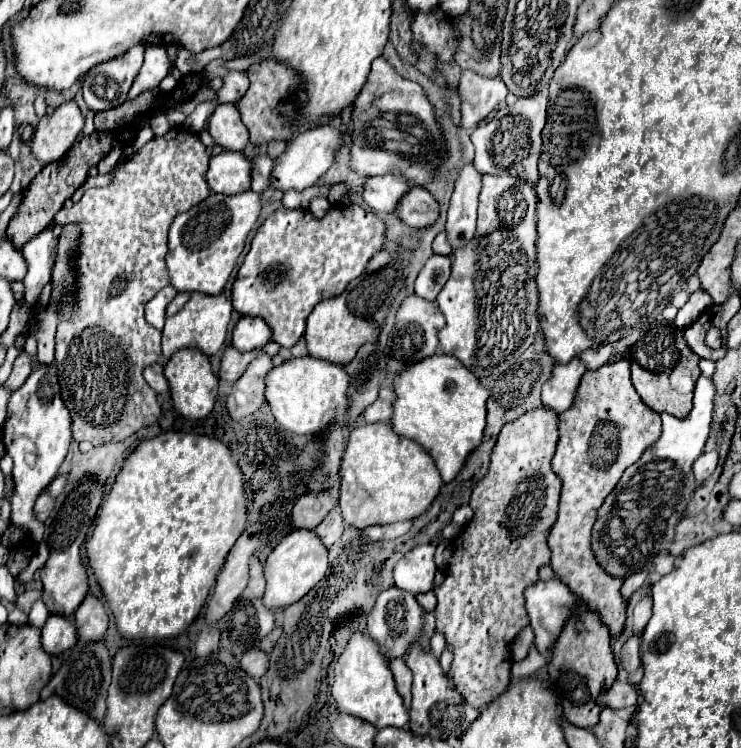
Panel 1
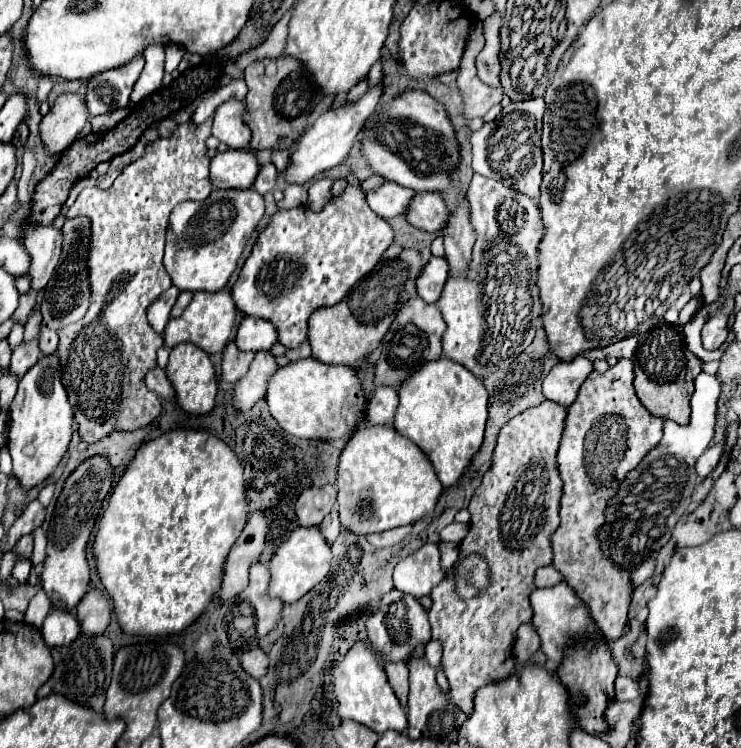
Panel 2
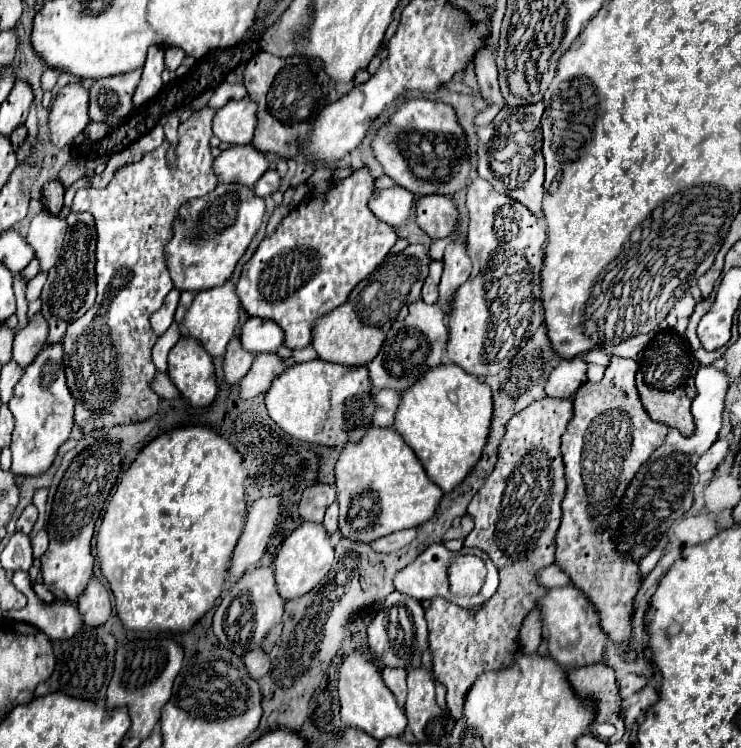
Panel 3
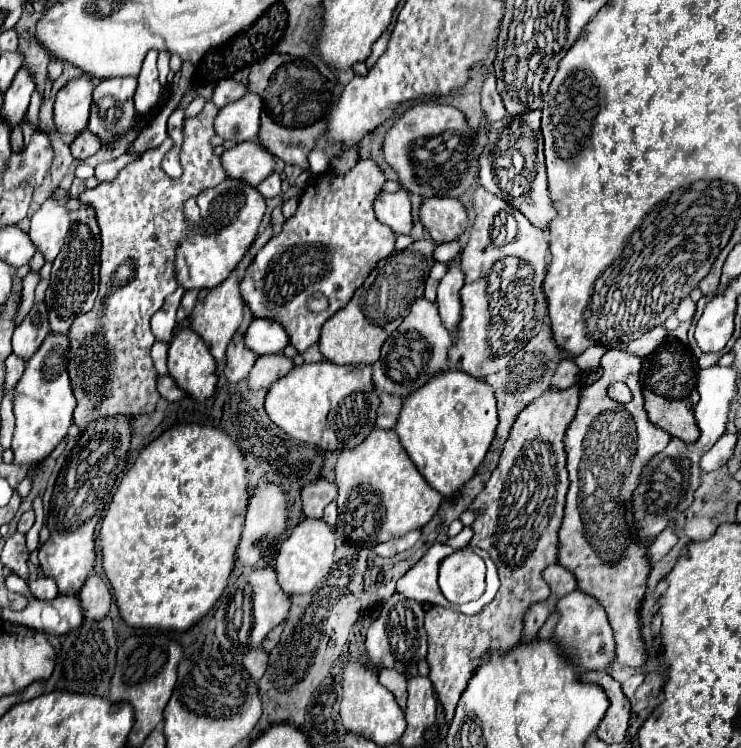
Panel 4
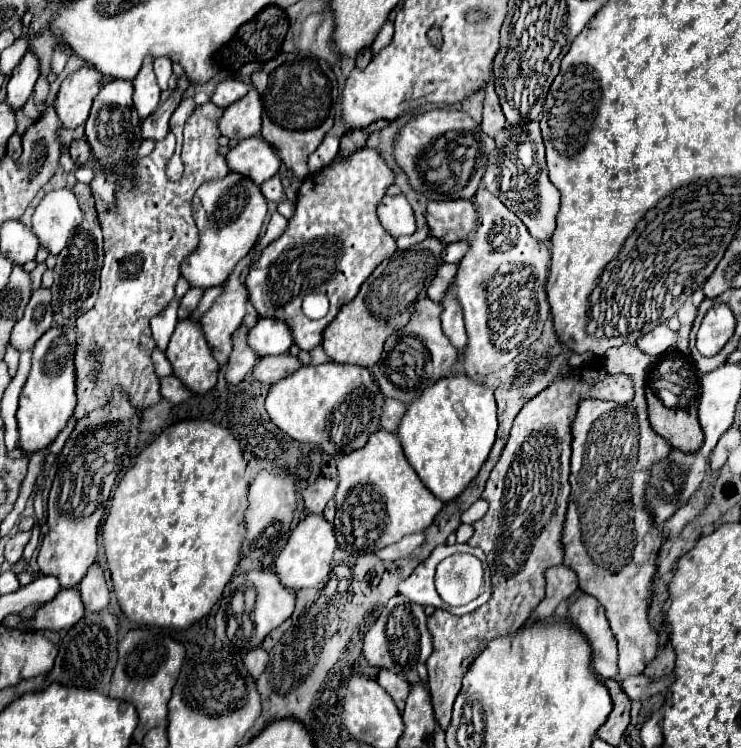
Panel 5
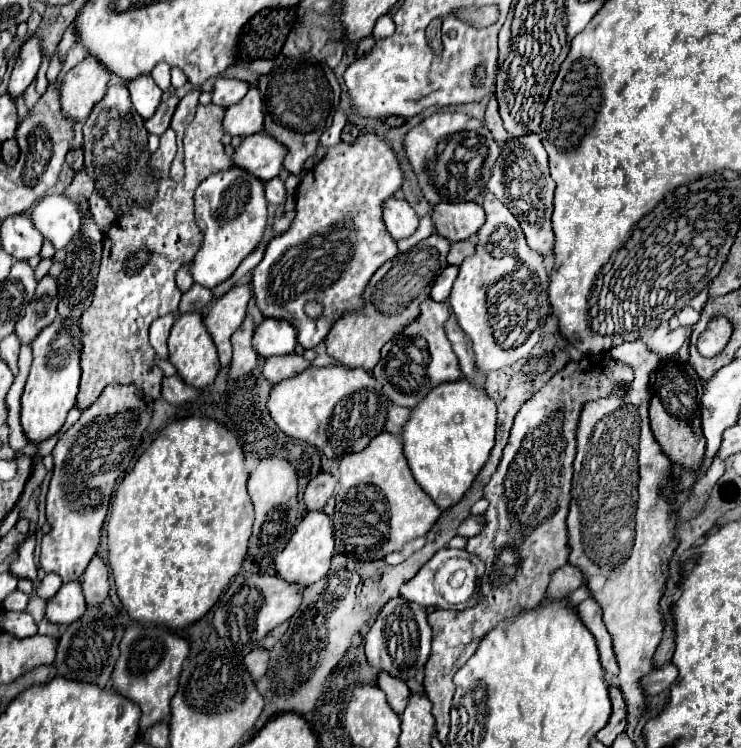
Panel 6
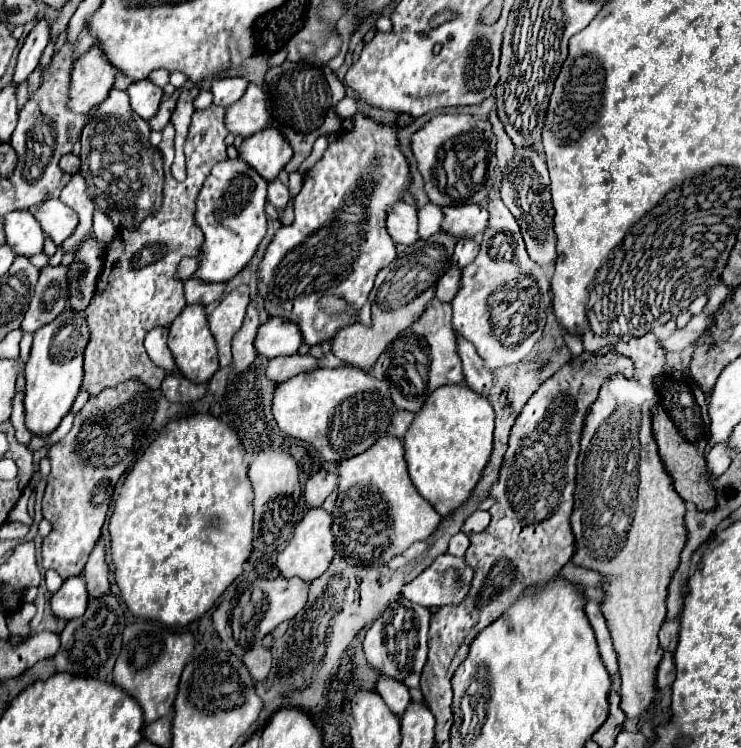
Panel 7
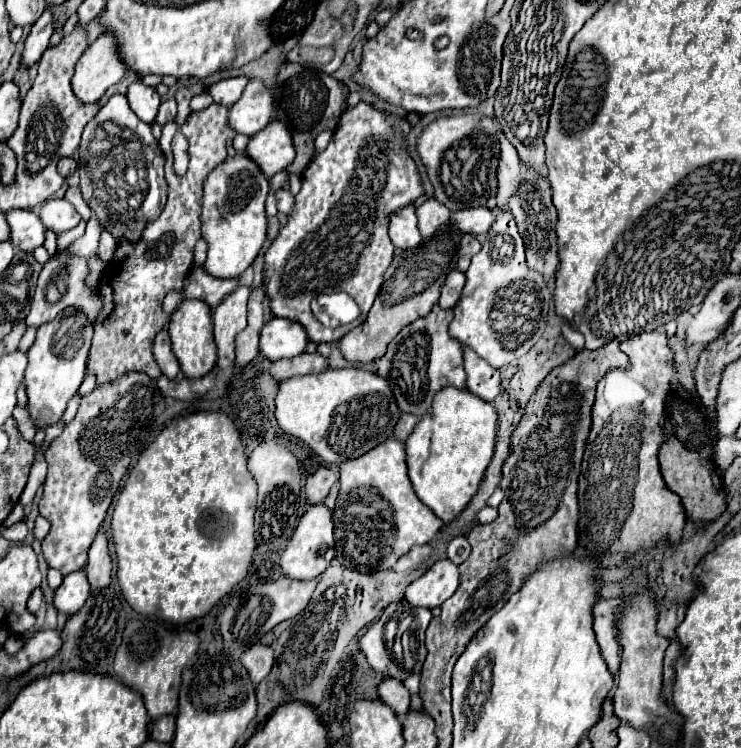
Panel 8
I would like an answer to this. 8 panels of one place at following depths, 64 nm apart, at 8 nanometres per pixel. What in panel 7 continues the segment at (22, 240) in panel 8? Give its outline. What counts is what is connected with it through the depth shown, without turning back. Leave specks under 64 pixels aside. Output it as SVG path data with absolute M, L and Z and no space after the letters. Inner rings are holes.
M16 210L4 216L4 232L6 244L10 244L12 250L20 256L34 256L42 250L44 232L40 222L28 210Z

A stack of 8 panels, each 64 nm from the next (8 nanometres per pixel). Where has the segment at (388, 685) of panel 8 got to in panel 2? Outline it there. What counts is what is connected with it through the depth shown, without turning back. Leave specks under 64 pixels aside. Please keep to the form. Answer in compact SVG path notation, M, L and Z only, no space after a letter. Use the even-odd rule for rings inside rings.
M390 662L386 664L386 676L388 682L396 694L396 698L400 700L402 706L406 706L408 700L408 666L404 662Z

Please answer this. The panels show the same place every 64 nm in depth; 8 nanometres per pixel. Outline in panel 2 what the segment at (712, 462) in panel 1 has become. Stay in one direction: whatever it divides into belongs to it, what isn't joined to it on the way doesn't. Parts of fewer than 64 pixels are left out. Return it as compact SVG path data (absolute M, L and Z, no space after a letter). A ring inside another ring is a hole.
M714 444L708 448L708 452L704 452L704 456L700 456L700 460L696 462L696 472L700 478L706 478L718 464L720 456L722 456L724 446L722 444Z

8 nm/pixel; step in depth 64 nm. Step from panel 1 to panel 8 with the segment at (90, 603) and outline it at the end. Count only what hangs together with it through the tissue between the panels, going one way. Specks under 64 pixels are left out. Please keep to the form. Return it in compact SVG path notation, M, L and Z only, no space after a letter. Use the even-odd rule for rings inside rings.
M104 528L98 530L86 562L86 574L92 588L106 588L110 584L110 572L112 572L112 558L108 550L108 538L104 534Z

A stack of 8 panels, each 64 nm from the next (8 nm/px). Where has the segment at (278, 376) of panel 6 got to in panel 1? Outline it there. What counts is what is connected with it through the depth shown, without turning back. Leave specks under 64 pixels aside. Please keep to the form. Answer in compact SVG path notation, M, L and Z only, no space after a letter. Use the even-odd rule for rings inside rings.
M260 352L256 360L250 362L246 372L234 382L232 392L228 394L226 406L234 420L242 420L254 414L264 402L264 378L272 370L272 358L266 352Z

